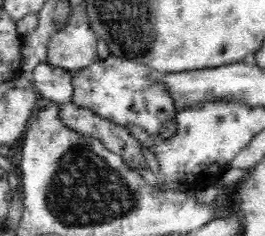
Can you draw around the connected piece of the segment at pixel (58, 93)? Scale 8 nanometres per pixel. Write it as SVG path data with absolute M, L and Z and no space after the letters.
M39 64L33 72L35 78L35 90L41 98L53 100L57 104L67 104L75 96L75 86L73 86L73 72L49 66L49 64Z

